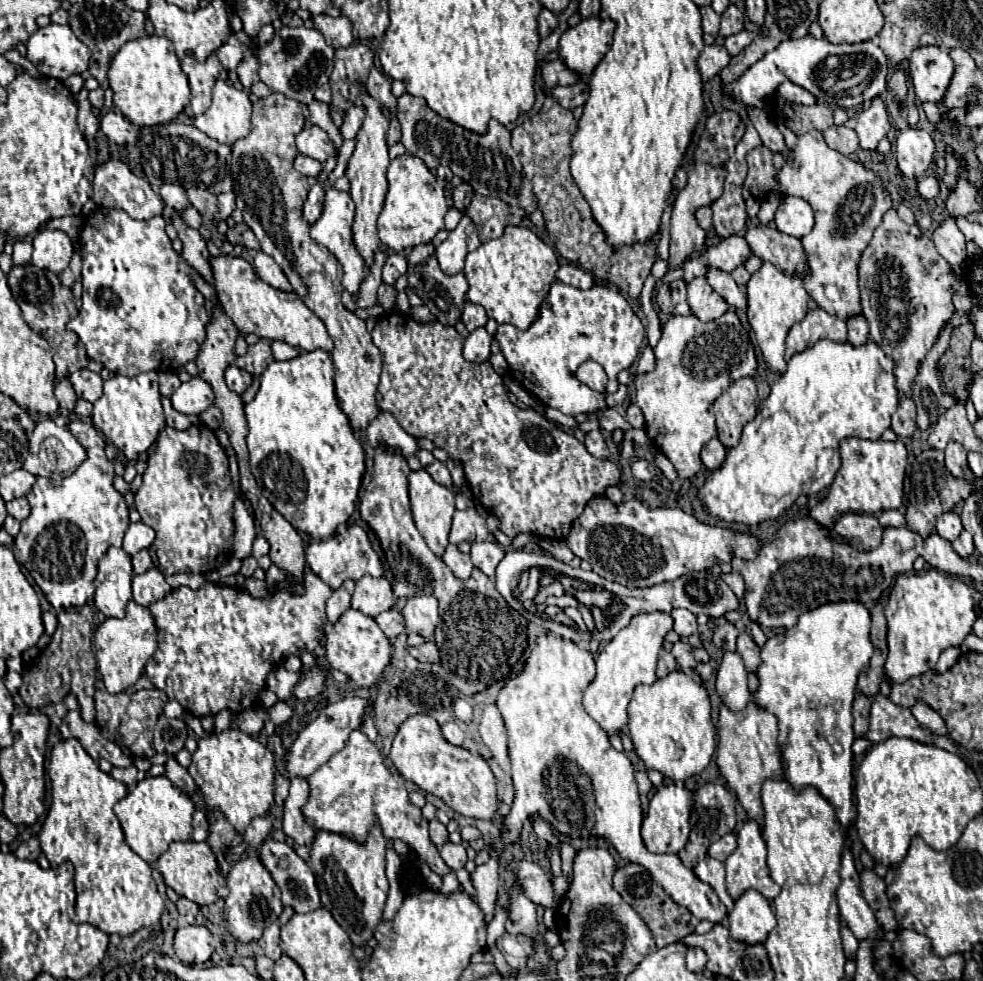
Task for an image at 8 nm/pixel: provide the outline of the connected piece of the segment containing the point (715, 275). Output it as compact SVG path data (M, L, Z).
M711 269L711 273L707 273L707 281L731 307L735 307L735 309L747 307L747 295L737 287L737 283L733 281L733 277L729 273Z

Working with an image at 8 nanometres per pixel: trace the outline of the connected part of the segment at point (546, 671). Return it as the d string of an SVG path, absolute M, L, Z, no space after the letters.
M547 633L537 637L537 645L523 663L523 669L509 677L499 691L497 707L507 727L515 794L510 813L499 827L499 837L491 843L497 855L471 873L487 921L493 919L497 901L501 855L507 847L519 844L524 823L530 815L539 813L559 833L571 837L605 837L623 859L643 865L677 905L689 909L701 921L721 923L727 917L727 907L707 883L699 881L677 855L655 855L645 849L639 833L643 811L631 761L625 753L611 747L607 733L599 729L599 723L581 705L583 691L593 677L595 661L587 649Z

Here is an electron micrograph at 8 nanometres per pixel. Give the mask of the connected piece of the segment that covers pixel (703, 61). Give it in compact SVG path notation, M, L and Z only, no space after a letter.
M717 43L705 45L701 55L699 55L699 61L697 61L703 81L713 79L729 63L729 59L731 57L729 57L729 53L727 53L727 49L723 45L717 45Z

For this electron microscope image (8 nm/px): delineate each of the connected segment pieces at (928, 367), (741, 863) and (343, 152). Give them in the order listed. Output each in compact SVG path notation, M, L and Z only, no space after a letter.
M947 323L943 327L943 331L939 333L935 345L927 353L925 361L921 363L919 373L915 377L915 385L919 389L919 399L917 399L919 401L919 405L917 405L917 425L919 425L919 429L929 429L931 425L937 423L941 413L945 413L951 405L955 405L953 397L943 395L941 381L939 381L939 369L937 369L937 363L939 363L941 355L945 353L947 345L949 345L951 331L953 331L953 325Z
M747 821L737 831L737 849L727 857L727 891L733 899L747 889L763 893L767 899L777 897L779 885L769 877L767 867L767 845L761 835L757 821Z
M355 139L345 140L342 146L339 148L336 167L329 174L329 179L326 180L326 191L331 189L334 186L336 180L344 175L347 166L347 161L351 157L355 149L355 145Z

